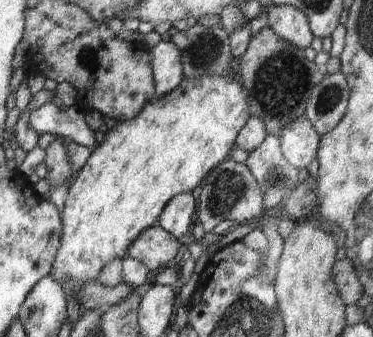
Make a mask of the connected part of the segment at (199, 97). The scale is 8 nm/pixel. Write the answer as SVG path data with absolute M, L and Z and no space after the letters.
M234 69L231 75L218 75L211 73L210 75L203 75L196 79L183 77L183 80L168 93L163 96L157 97L142 106L142 109L129 120L122 120L116 123L115 127L111 129L104 129L104 140L98 143L97 148L92 150L91 156L86 160L86 163L81 167L78 172L77 178L72 182L68 188L67 198L65 199L65 208L63 208L62 218L62 237L61 246L57 251L55 260L52 264L50 275L60 284L65 278L71 278L75 284L75 290L87 281L92 281L98 278L98 272L115 257L124 258L126 256L127 248L150 226L156 224L156 220L165 208L165 205L177 194L192 192L192 190L200 184L204 176L215 168L220 162L225 160L225 156L232 152L236 147L236 138L239 131L245 126L247 119L250 117L248 105L248 92L241 82L239 74Z

